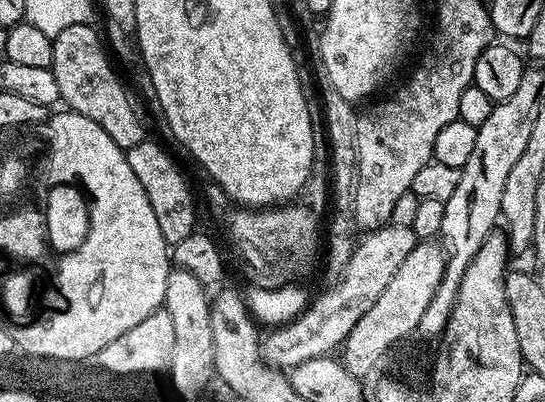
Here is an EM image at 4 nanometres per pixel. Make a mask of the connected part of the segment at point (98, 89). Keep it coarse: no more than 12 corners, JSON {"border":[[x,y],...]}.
{"border":[[93,25],[53,36],[61,103],[122,149],[145,127]]}

